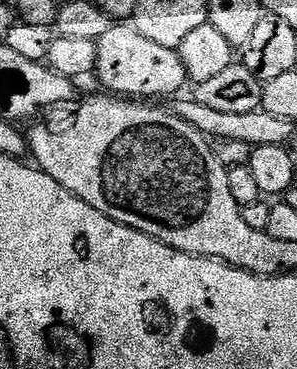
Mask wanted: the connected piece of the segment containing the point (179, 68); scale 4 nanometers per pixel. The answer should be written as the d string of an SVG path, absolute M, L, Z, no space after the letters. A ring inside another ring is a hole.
M114 24L107 36L100 38L97 43L97 69L95 78L106 86L108 93L113 96L124 96L129 100L165 100L168 94L177 94L189 82L189 73L183 64L180 53L171 48L163 48L163 44L154 44L141 35L132 24Z

